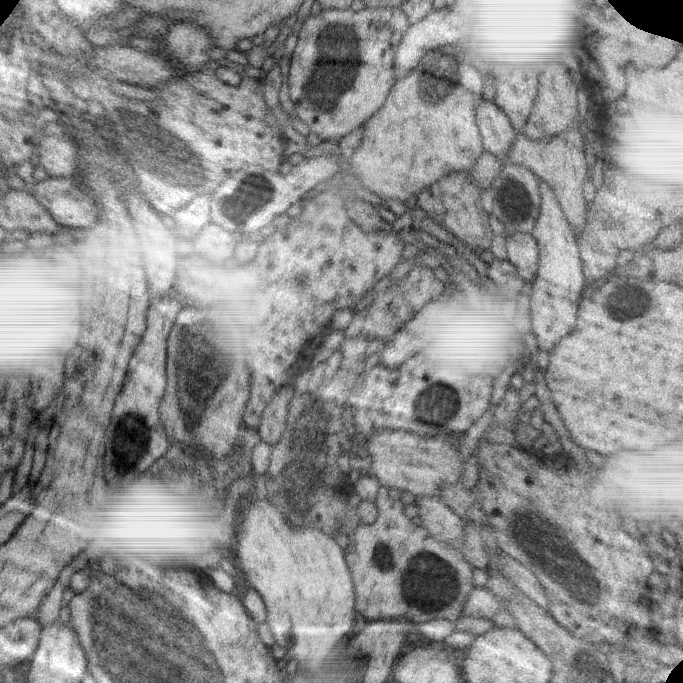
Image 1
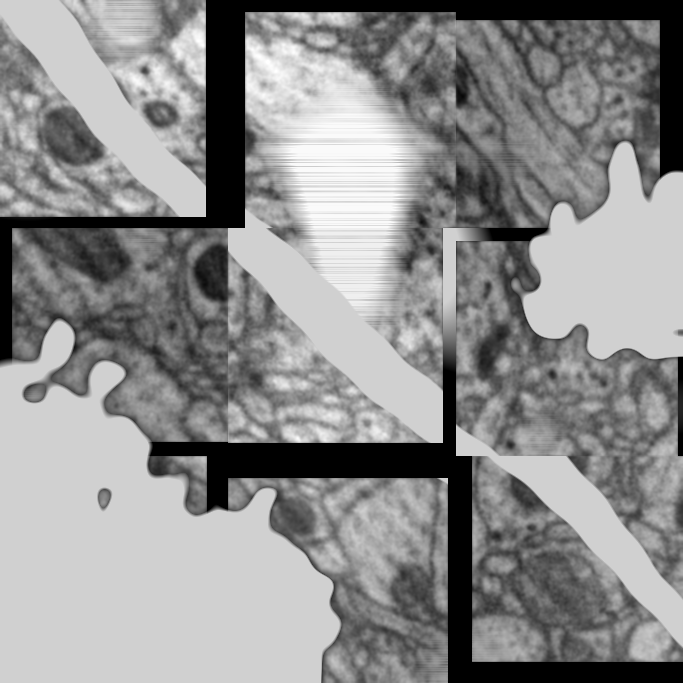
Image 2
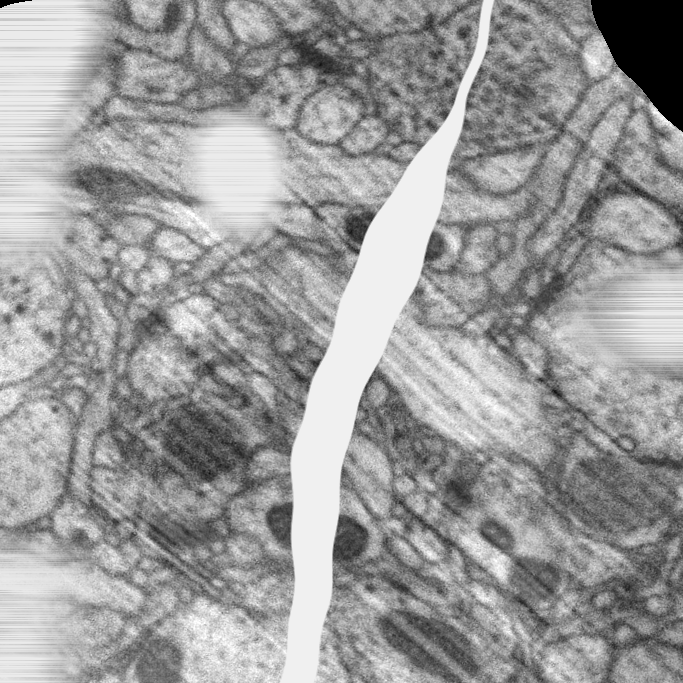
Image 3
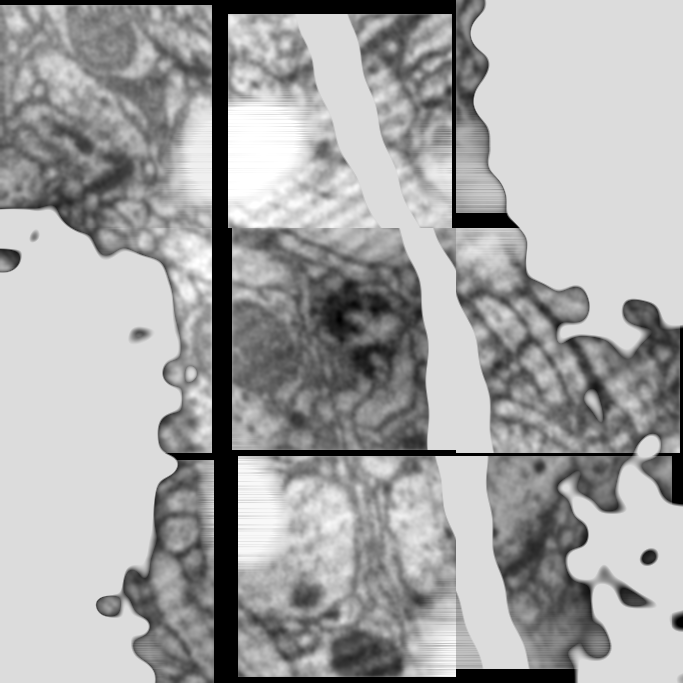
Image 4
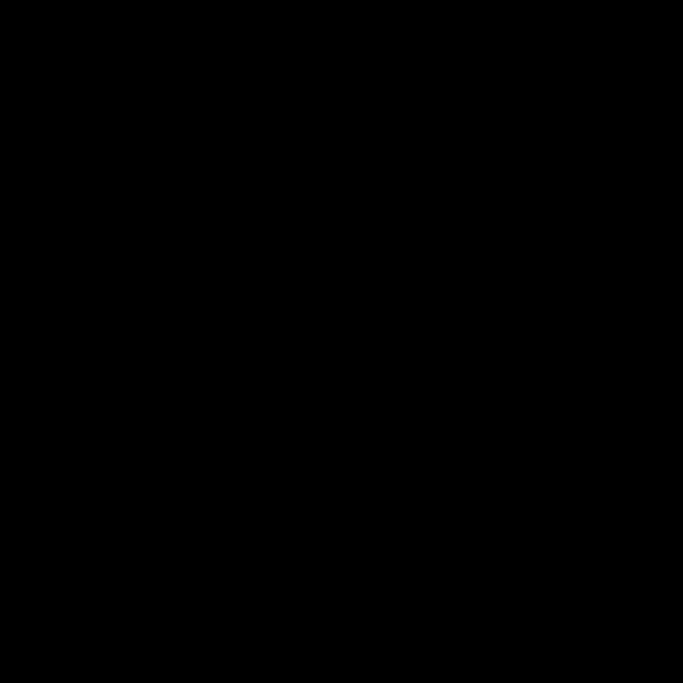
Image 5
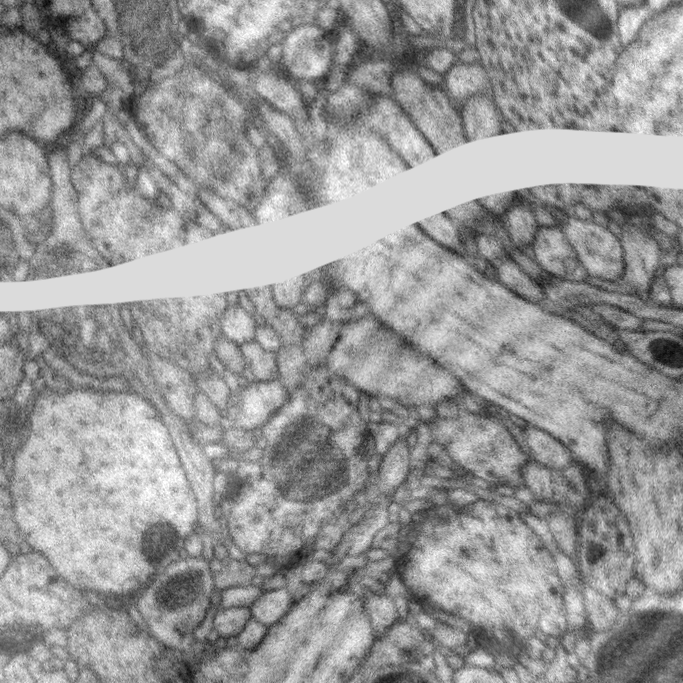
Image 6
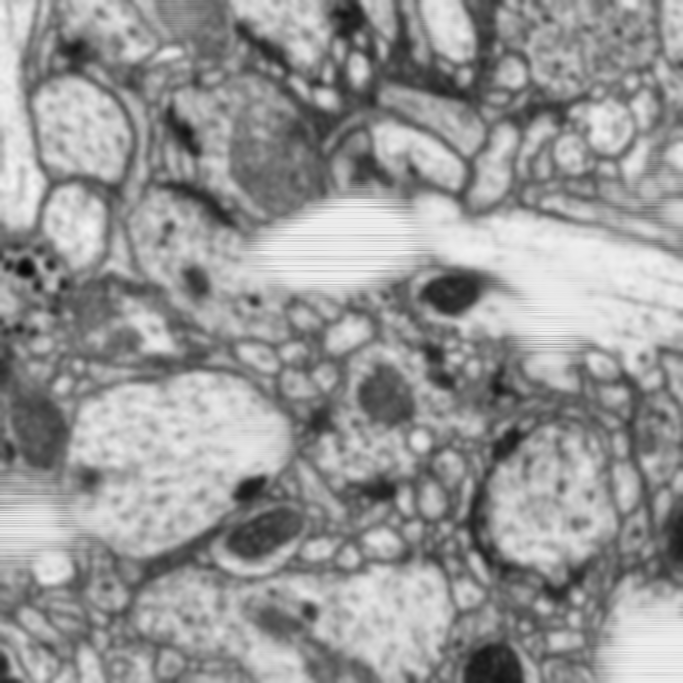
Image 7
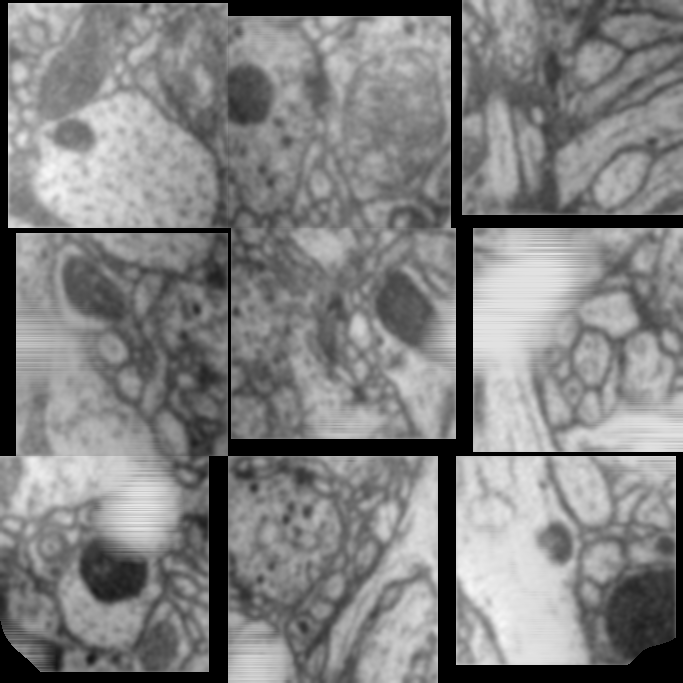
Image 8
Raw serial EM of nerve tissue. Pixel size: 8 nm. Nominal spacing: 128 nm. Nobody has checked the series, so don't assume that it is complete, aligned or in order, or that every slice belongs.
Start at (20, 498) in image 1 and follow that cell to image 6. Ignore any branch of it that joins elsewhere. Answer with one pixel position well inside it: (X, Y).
(481, 125)

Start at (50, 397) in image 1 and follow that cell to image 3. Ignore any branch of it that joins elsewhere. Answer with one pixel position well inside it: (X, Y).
(369, 134)

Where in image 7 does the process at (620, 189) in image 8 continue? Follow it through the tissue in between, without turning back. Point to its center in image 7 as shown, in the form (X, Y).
(452, 29)

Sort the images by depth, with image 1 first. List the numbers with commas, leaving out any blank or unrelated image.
1, 2, 3, 4, 6, 7, 8

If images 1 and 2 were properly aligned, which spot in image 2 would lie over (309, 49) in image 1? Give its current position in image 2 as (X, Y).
(598, 456)

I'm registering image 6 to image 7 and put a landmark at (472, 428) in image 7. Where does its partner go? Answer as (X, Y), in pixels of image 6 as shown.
(400, 496)

